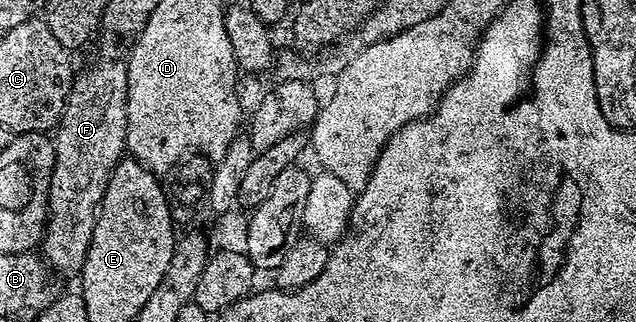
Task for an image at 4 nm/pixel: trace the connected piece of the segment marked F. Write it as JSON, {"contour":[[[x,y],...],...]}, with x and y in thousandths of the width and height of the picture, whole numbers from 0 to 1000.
{"contour":[[[165,174],[160,186],[148,193],[142,211],[134,211],[119,227],[115,276],[108,283],[108,301],[102,320],[102,339],[96,357],[96,379],[86,401],[86,457],[90,475],[86,478],[86,516],[80,540],[80,565],[77,568],[77,671],[71,680],[71,730],[64,736],[61,761],[61,783],[74,811],[79,835],[97,845],[102,857],[115,857],[115,863],[126,860],[127,829],[134,811],[137,776],[143,764],[143,727],[149,727],[149,689],[153,686],[153,655],[159,646],[162,627],[162,602],[171,575],[175,540],[181,528],[181,516],[198,481],[200,463],[197,457],[197,432],[200,429],[200,224],[203,217],[201,196],[195,183],[182,186],[178,174]]]}

